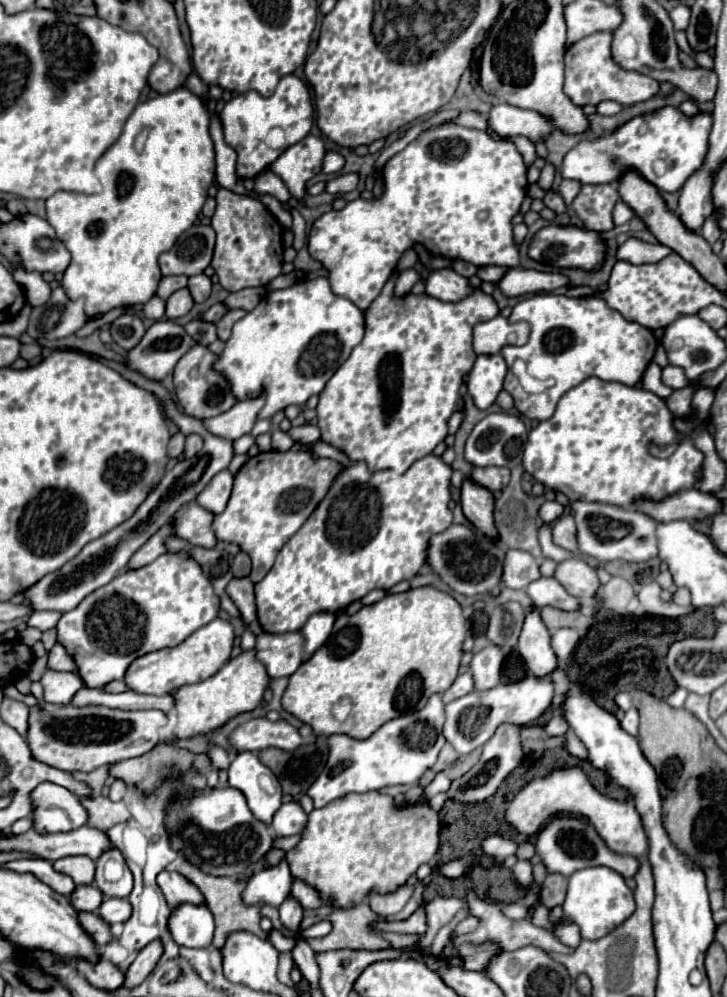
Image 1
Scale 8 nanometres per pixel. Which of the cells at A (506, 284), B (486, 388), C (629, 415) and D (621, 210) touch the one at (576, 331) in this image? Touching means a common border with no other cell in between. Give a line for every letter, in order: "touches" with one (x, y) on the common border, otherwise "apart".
A: touches (537, 292)
B: touches (507, 370)
C: touches (580, 383)
D: apart

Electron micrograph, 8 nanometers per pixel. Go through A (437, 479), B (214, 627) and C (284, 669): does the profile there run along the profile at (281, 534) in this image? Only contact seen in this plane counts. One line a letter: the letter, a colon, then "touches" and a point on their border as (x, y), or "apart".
A: touches (300, 527)
B: apart
C: apart

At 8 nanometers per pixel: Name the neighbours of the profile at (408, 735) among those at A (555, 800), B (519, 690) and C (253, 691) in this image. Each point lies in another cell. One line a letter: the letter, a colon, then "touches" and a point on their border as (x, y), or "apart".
A: apart
B: touches (443, 724)
C: apart

